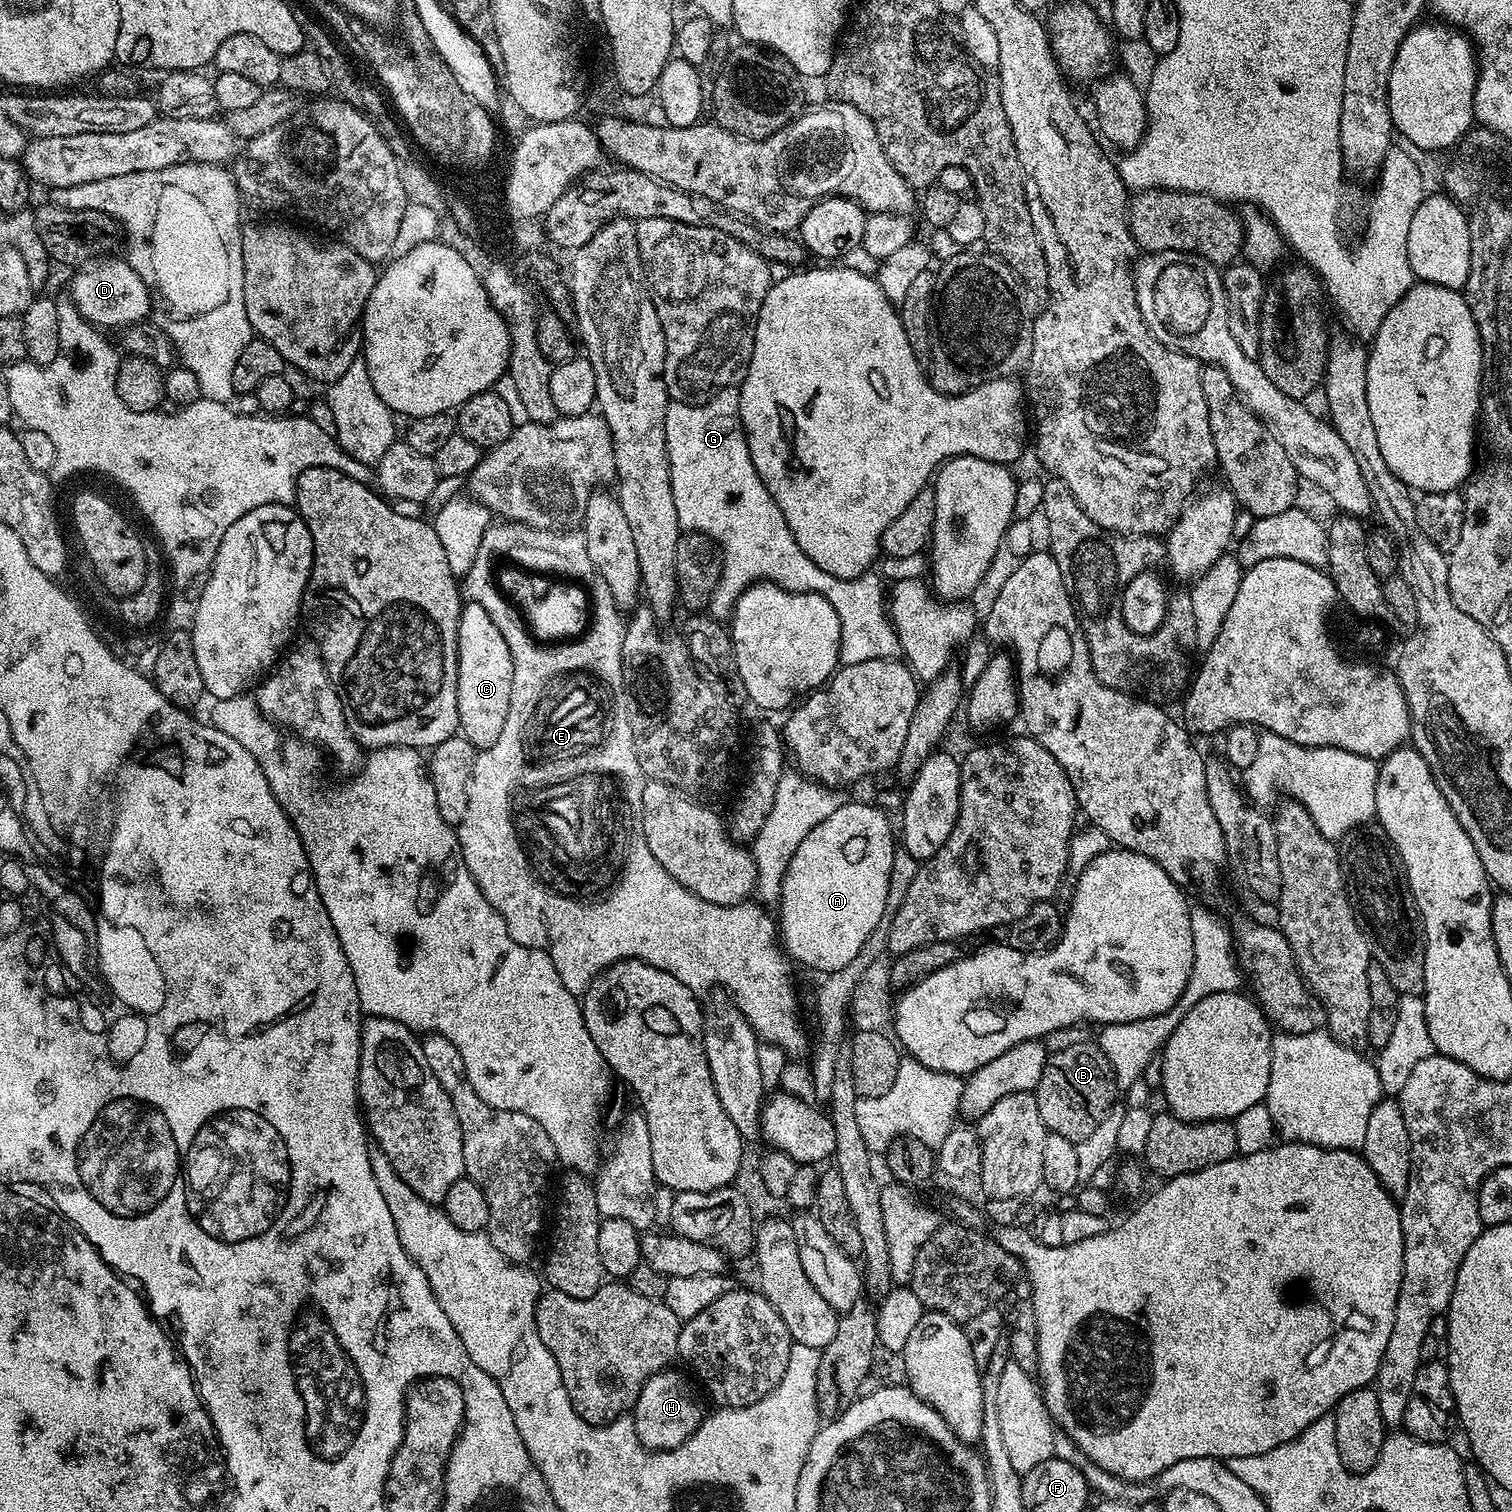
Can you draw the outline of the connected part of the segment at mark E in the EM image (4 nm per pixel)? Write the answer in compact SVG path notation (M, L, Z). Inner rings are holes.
M511 522L489 523L486 534L482 538L482 546L478 546L478 558L474 558L474 566L470 566L468 573L462 577L462 596L465 601L480 604L482 610L486 610L486 614L490 614L494 626L498 626L498 630L502 630L502 638L506 638L506 646L510 646L510 658L514 662L514 682L512 683L510 704L516 704L516 708L510 708L506 714L506 722L502 725L502 734L498 734L498 742L494 742L494 746L477 751L474 774L470 778L470 802L466 806L466 818L462 818L462 822L456 828L456 836L460 840L460 856L464 859L464 865L470 870L474 882L478 882L486 902L490 902L490 906L494 906L494 910L498 910L498 914L502 914L510 938L514 938L514 942L527 948L544 949L554 962L554 970L558 970L558 978L562 982L562 986L566 986L566 990L573 992L577 998L583 997L596 976L606 971L611 964L617 964L619 960L644 960L658 970L666 970L670 974L674 974L674 978L678 978L678 982L682 982L682 986L686 986L691 992L697 994L704 994L709 990L723 990L732 997L732 1003L736 1005L736 1009L743 1014L746 1022L750 1024L757 1037L765 1045L767 1045L766 1043L773 1044L774 1047L789 1052L792 1055L789 1057L800 1058L804 1051L809 1051L810 1044L808 1046L808 1040L804 1037L804 1028L800 1025L800 1016L796 1013L796 988L792 985L793 965L778 943L777 921L773 917L771 920L768 917L769 909L759 903L715 904L714 902L706 902L702 898L690 894L690 890L686 890L677 880L670 878L670 874L666 874L666 870L662 870L662 862L658 862L658 858L654 858L654 854L650 854L650 846L646 842L646 834L642 826L642 793L648 779L642 766L638 766L638 758L634 754L634 744L620 746L620 750L614 750L610 746L610 750L606 750L604 754L598 754L600 750L596 750L602 744L606 744L610 722L618 716L628 718L628 706L622 682L622 638L624 637L626 620L621 609L616 607L614 594L610 594L610 586L606 586L602 574L598 574L594 562L590 562L590 554L586 554L583 535L577 534L575 531L538 530L537 528L528 528L525 524ZM493 550L513 556L513 559L520 560L520 564L532 564L532 568L556 568L556 572L572 572L572 578L584 576L584 580L588 580L588 584L592 584L592 592L596 592L596 612L583 638L576 640L576 648L561 647L560 652L540 652L540 648L532 648L532 644L524 644L524 632L520 632L520 624L517 623L516 616L507 611L505 604L501 603L500 597L492 591L492 585L488 581L488 568L491 564ZM590 752L594 752L592 754L594 764L584 764L586 758L574 760L574 758L586 756Z

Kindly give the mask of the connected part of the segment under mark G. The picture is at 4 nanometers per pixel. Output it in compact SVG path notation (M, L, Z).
M735 387L723 388L699 404L669 403L666 410L666 450L670 466L670 486L674 490L674 510L678 510L681 529L684 532L701 532L709 536L719 544L720 557L724 559L724 569L708 603L707 615L714 620L727 621L738 598L747 588L767 582L777 584L787 592L813 592L826 598L826 602L834 606L842 626L840 658L844 664L890 660L901 653L900 640L896 637L896 629L890 619L890 608L886 603L885 581L872 570L853 580L834 578L834 574L826 574L826 570L814 566L814 562L810 562L810 558L802 554L802 546L794 542L794 534L782 510L778 510L778 502L774 502L758 470L754 470L748 440L740 421L740 394Z

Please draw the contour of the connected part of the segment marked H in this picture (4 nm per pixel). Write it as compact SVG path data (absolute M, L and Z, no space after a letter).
M665 1370L654 1374L642 1386L642 1394L638 1394L636 1407L630 1415L634 1422L634 1430L638 1434L638 1442L644 1448L651 1448L654 1452L665 1452L671 1448L682 1446L694 1430L704 1421L706 1409L700 1405L694 1389L688 1385L688 1380L680 1372Z

